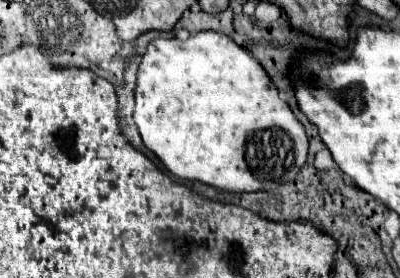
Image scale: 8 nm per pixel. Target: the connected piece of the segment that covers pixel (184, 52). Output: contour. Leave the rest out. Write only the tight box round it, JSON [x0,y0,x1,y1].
[135,32,307,192]

